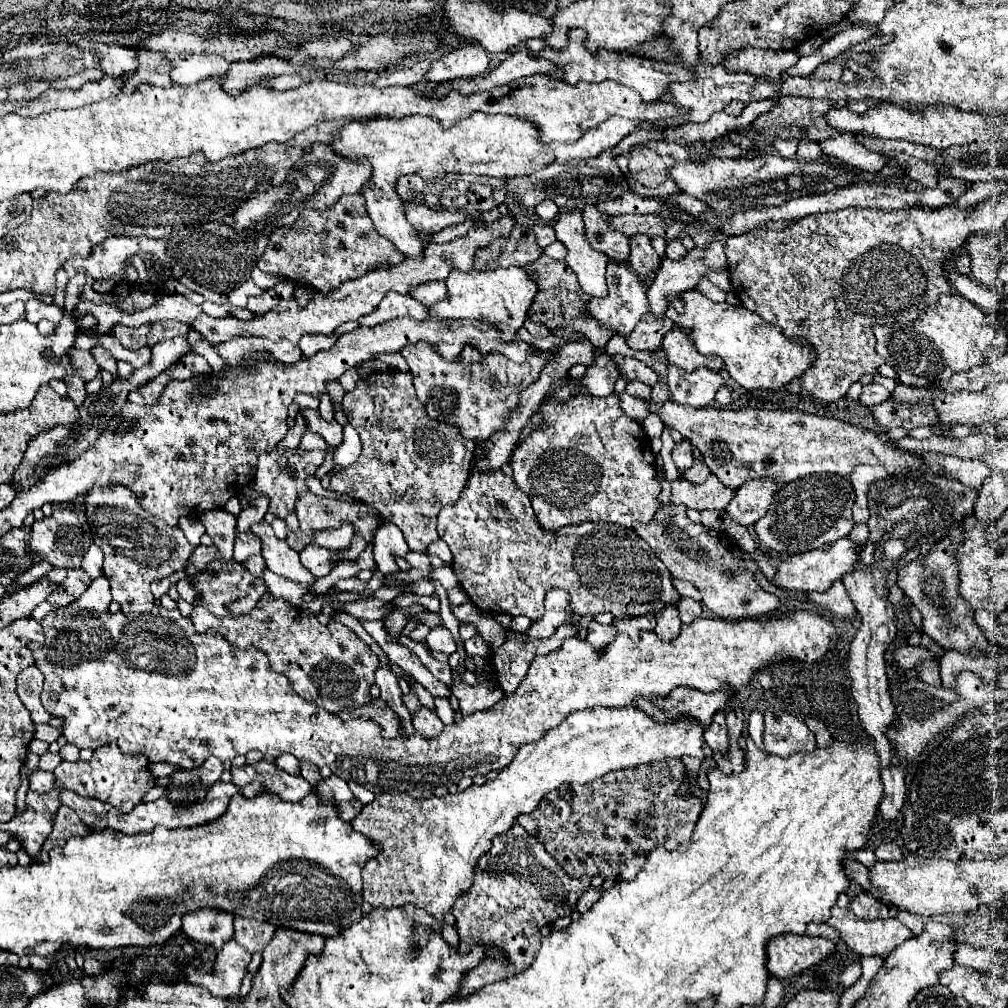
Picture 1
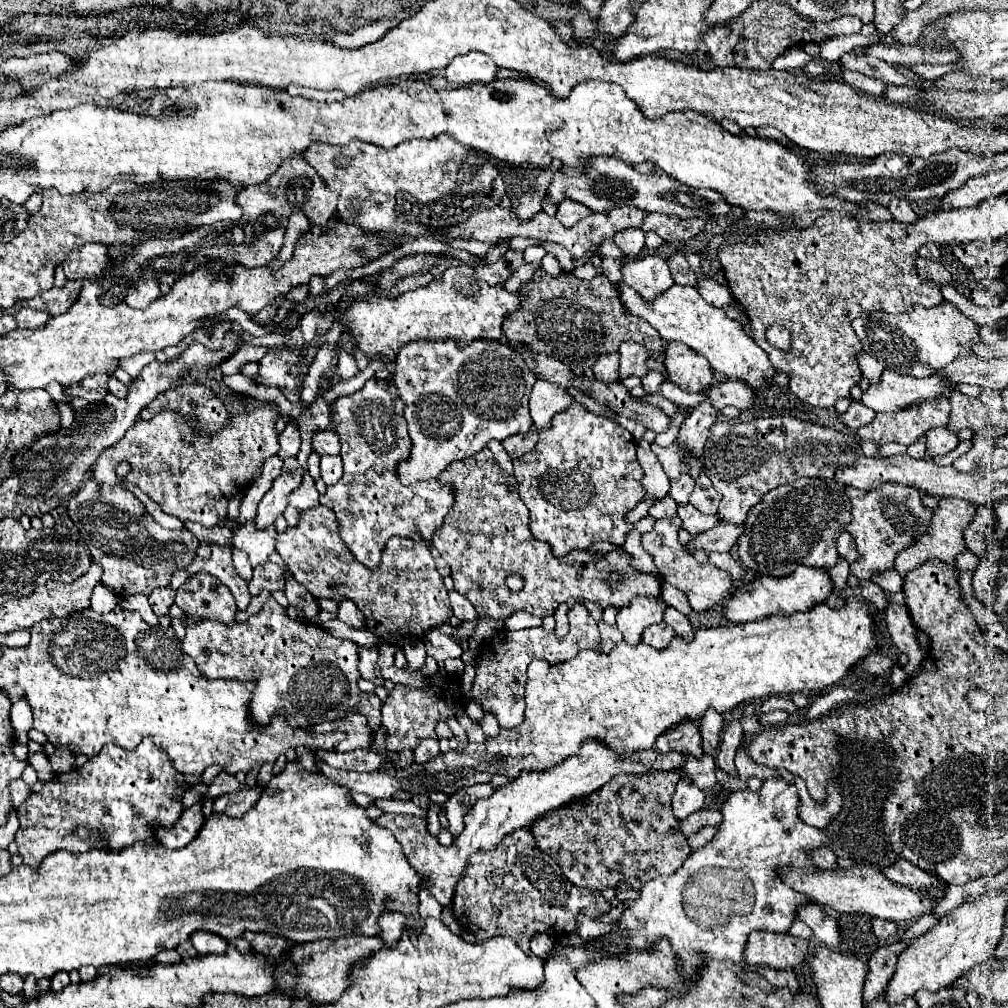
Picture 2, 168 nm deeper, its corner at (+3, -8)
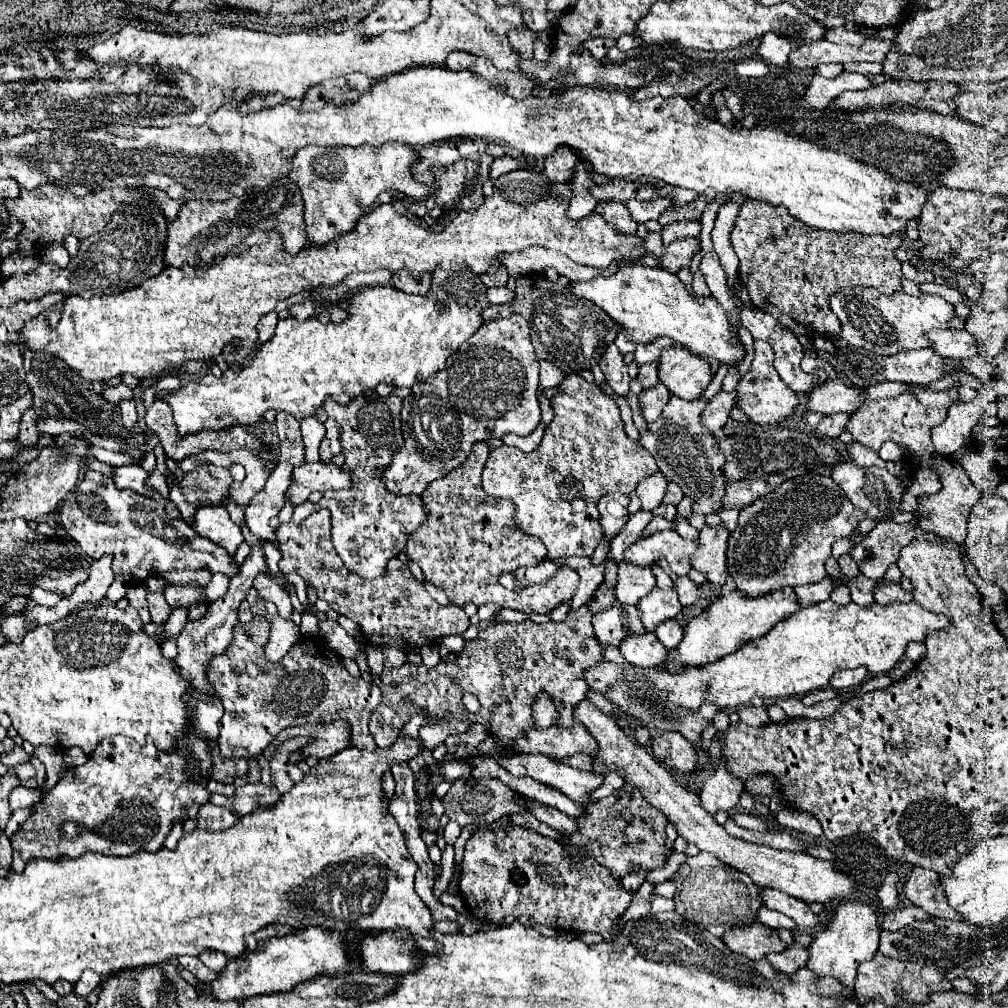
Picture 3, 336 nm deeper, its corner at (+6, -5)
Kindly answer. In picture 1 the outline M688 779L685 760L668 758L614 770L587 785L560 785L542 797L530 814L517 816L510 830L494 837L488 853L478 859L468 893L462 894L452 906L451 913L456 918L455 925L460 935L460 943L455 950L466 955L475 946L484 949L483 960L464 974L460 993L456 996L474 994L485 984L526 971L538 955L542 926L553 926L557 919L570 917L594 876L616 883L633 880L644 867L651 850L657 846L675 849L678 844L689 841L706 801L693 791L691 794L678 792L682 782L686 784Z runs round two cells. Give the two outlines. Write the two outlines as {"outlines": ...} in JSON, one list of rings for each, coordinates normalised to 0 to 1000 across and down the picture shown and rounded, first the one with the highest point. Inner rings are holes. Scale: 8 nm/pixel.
{"outlines":[[[[663,752],[651,756],[637,757],[634,760],[609,764],[582,779],[560,778],[547,784],[538,791],[532,803],[526,808],[513,810],[524,827],[534,832],[544,847],[552,853],[565,871],[596,869],[609,875],[625,874],[639,860],[641,849],[652,839],[670,842],[675,836],[681,836],[688,827],[688,821],[700,797],[691,787],[675,788],[673,782],[677,776],[683,776],[684,765],[680,754]]],[[[512,815],[506,823],[490,830],[484,846],[474,852],[464,886],[448,899],[456,928],[451,942],[462,947],[471,938],[480,941],[479,952],[460,966],[452,988],[470,986],[481,976],[522,963],[534,947],[538,919],[549,919],[553,912],[565,910],[585,877],[582,870],[563,870],[539,837]]]]}

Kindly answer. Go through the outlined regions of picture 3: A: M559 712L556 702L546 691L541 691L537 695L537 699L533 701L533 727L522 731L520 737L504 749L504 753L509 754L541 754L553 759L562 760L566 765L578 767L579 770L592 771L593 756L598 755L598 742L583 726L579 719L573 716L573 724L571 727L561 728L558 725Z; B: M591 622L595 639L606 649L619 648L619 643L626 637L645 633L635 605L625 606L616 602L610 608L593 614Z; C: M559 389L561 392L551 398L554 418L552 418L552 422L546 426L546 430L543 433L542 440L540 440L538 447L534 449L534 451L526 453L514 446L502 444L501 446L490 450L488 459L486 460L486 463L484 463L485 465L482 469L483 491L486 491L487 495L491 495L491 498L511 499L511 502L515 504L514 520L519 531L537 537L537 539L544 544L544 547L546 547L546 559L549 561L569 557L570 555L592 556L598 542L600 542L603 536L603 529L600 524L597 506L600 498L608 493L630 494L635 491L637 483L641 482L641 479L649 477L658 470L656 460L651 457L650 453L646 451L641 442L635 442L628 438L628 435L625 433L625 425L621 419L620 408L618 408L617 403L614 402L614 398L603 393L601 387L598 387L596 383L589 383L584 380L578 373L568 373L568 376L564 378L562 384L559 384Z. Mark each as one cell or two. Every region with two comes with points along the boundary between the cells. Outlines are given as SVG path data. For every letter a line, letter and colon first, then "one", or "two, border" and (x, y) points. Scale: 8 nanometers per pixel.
A: two, border (592, 756), (586, 751), (578, 751), (560, 759)
B: one
C: one

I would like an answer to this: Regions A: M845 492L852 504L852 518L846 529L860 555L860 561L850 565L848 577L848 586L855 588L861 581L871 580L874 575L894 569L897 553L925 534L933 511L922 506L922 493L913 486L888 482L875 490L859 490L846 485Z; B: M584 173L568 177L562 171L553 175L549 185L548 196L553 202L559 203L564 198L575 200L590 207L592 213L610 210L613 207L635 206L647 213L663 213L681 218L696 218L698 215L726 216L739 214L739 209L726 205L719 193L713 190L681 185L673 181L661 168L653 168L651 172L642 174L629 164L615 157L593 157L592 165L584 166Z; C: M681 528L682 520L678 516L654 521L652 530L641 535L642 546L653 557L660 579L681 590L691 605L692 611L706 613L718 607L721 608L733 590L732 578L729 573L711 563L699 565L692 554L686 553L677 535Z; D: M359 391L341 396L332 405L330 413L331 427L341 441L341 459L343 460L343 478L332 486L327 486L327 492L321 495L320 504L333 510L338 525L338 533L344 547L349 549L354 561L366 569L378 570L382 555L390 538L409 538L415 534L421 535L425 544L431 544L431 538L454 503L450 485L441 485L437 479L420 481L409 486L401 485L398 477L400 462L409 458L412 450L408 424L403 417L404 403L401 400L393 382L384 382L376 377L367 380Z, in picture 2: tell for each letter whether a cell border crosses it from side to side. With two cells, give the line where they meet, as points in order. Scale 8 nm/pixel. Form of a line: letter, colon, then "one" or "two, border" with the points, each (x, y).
A: one
B: one
C: one
D: one

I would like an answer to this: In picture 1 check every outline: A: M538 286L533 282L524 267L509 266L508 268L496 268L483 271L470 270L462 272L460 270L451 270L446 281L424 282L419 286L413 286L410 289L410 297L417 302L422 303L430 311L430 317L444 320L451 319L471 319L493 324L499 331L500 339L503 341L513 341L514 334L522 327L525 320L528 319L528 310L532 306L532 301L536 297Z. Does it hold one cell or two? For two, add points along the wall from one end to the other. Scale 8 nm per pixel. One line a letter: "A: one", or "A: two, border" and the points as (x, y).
A: two, border (445, 281), (448, 297), (437, 301), (428, 308)

